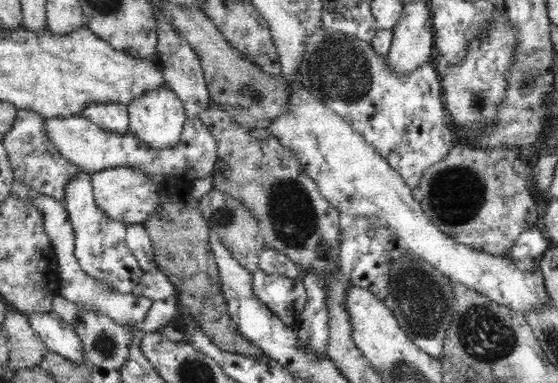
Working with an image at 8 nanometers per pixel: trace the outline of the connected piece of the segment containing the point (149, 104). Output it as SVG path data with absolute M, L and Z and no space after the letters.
M168 86L147 93L144 97L133 101L129 106L129 127L127 132L135 136L137 140L145 142L150 148L164 150L174 148L180 142L180 136L186 124L184 105L176 94L172 93Z

